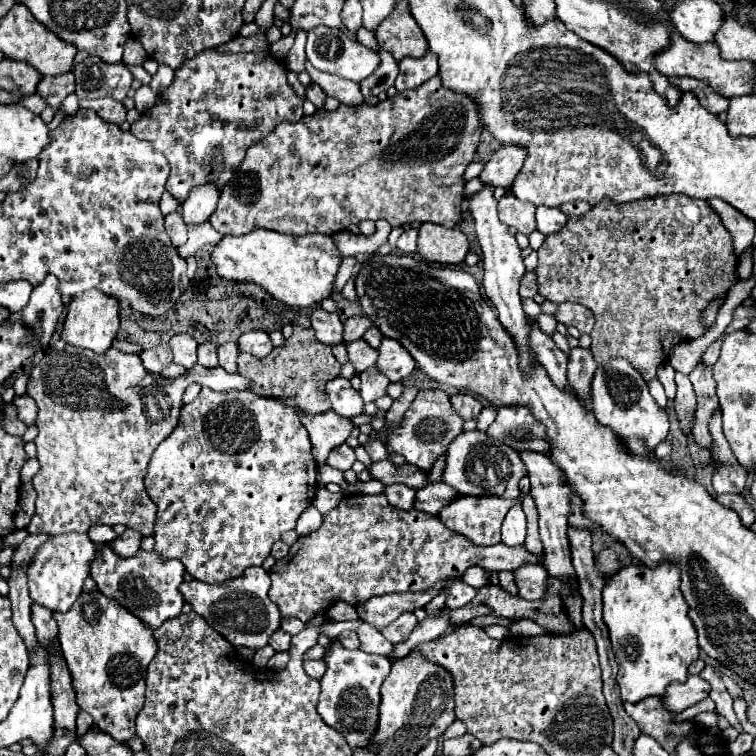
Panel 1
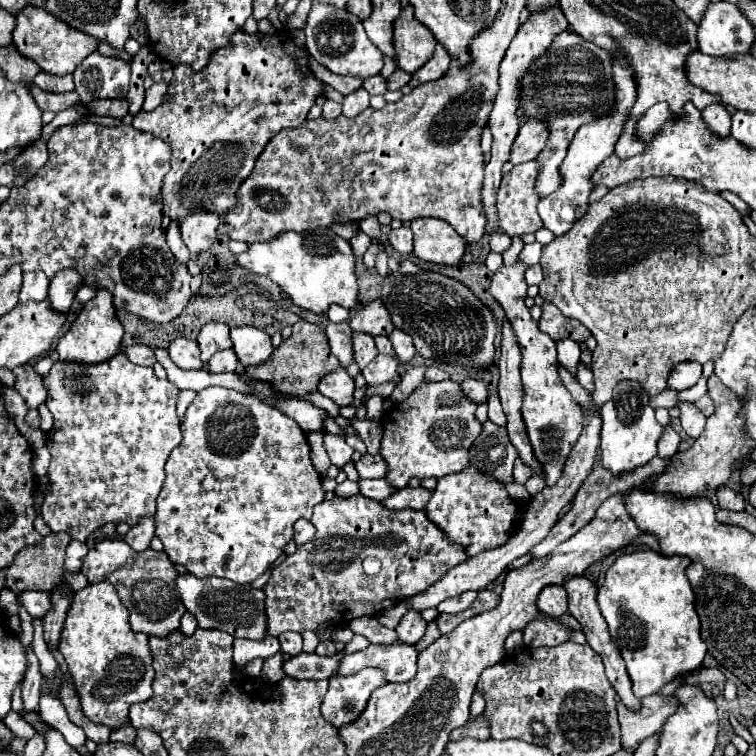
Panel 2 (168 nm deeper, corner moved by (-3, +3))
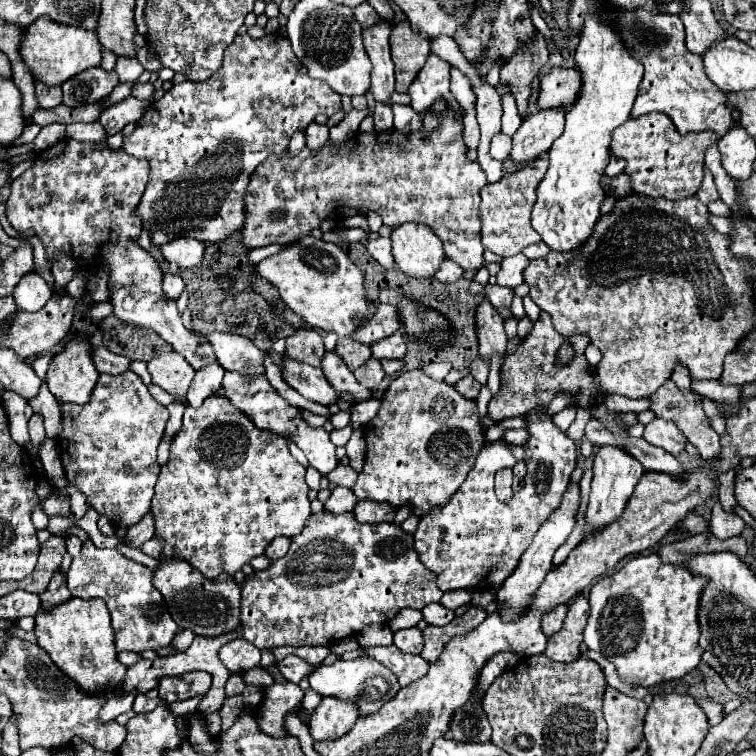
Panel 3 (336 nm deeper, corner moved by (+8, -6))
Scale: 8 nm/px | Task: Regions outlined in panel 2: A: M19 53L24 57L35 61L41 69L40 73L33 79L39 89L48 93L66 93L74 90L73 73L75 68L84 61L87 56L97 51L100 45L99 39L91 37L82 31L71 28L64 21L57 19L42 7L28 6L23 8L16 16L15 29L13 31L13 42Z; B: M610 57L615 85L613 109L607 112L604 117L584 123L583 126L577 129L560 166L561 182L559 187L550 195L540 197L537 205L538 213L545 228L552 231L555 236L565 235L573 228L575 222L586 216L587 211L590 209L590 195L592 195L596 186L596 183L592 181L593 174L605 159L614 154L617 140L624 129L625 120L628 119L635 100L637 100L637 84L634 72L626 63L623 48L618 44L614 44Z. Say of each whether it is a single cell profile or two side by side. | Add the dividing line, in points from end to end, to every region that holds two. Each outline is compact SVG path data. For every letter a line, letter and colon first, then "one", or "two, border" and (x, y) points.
A: two, border (41, 71), (44, 70), (58, 75), (72, 74)
B: one

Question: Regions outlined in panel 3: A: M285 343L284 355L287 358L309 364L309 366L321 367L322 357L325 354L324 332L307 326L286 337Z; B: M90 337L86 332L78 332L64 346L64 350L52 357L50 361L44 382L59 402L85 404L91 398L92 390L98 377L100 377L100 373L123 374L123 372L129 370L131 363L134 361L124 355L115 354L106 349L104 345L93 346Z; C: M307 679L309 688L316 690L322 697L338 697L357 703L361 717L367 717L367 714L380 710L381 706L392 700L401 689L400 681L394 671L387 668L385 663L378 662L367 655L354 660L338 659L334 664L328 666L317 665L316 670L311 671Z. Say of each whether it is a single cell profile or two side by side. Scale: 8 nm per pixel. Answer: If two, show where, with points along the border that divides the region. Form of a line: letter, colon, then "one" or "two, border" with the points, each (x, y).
A: one
B: two, border (93, 346), (91, 349), (92, 363), (99, 373)
C: one

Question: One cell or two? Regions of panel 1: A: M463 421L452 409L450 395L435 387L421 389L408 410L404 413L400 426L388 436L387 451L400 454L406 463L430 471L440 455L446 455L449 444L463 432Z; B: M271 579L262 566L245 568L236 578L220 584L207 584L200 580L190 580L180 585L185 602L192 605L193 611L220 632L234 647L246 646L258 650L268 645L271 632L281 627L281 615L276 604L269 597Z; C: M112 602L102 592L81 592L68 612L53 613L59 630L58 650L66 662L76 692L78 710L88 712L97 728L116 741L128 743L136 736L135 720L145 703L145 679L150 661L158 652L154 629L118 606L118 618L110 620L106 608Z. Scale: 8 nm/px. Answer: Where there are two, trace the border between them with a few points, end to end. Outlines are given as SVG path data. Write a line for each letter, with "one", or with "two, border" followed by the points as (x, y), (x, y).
A: one
B: one
C: one

